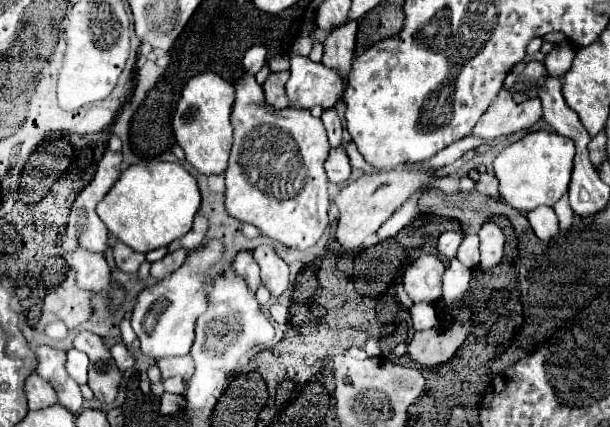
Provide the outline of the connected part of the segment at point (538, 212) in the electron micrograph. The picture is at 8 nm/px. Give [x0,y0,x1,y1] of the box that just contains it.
[526,207,560,241]

